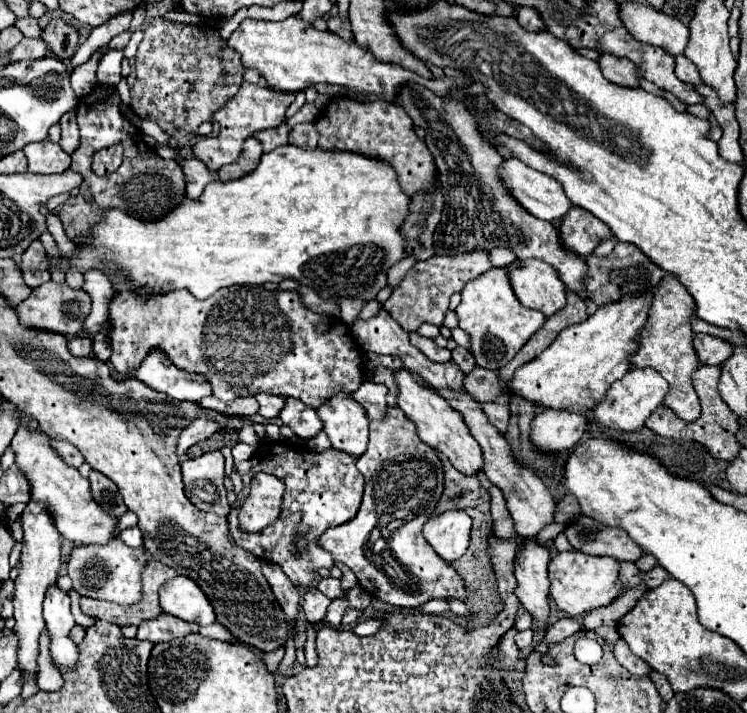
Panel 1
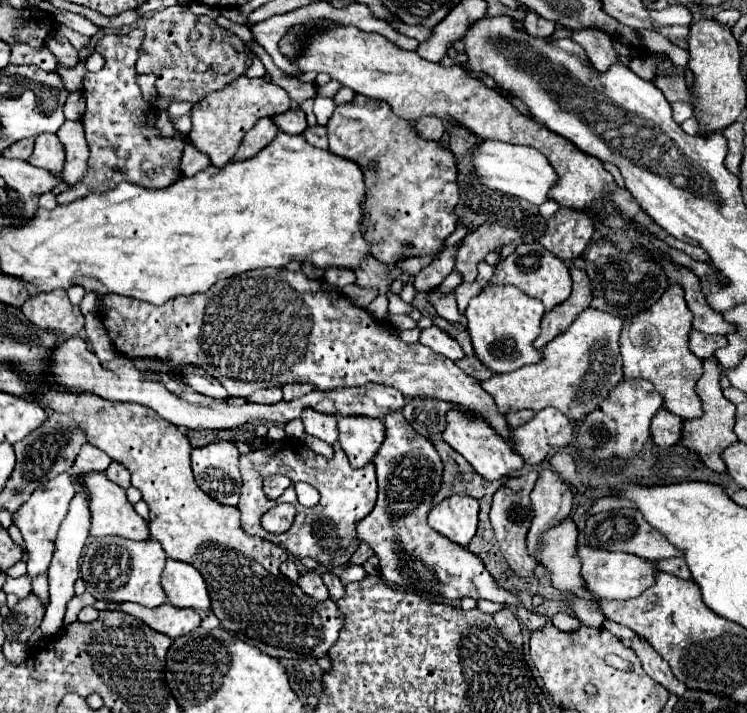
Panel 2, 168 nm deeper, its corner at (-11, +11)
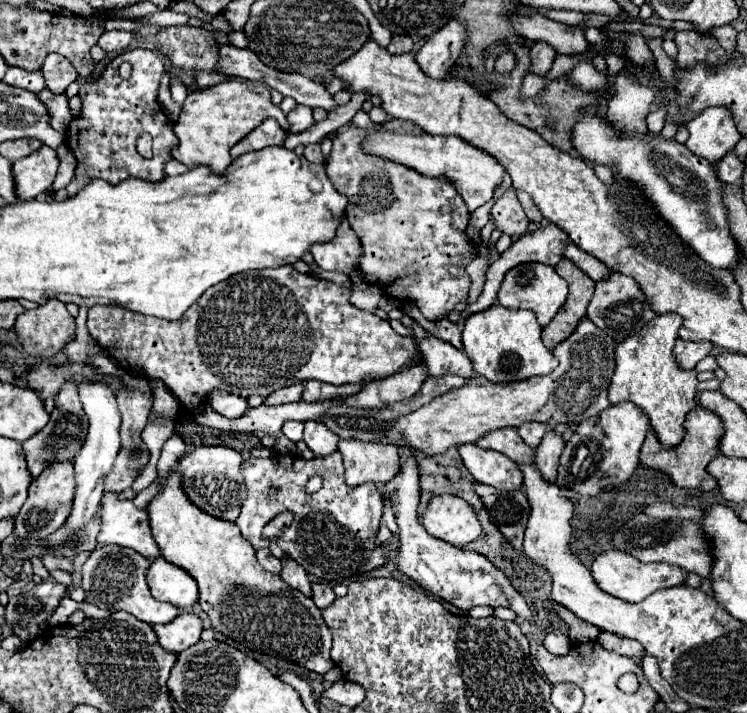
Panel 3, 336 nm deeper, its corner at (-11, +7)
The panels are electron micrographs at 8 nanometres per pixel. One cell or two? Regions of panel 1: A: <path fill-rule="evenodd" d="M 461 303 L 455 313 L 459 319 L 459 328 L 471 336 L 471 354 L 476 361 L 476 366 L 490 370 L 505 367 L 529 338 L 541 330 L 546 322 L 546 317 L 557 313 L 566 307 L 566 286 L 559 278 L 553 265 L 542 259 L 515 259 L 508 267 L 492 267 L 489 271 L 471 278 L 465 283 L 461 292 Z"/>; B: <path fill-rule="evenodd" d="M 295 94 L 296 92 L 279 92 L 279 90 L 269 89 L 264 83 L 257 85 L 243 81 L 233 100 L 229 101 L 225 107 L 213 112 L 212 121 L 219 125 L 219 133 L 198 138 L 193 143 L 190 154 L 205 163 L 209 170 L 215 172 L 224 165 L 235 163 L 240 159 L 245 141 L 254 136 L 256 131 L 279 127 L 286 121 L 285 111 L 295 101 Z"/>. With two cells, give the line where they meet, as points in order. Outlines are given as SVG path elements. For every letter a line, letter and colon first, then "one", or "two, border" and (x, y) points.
A: two, border (507, 267), (508, 279), (516, 298), (524, 306), (540, 310), (546, 316)
B: one

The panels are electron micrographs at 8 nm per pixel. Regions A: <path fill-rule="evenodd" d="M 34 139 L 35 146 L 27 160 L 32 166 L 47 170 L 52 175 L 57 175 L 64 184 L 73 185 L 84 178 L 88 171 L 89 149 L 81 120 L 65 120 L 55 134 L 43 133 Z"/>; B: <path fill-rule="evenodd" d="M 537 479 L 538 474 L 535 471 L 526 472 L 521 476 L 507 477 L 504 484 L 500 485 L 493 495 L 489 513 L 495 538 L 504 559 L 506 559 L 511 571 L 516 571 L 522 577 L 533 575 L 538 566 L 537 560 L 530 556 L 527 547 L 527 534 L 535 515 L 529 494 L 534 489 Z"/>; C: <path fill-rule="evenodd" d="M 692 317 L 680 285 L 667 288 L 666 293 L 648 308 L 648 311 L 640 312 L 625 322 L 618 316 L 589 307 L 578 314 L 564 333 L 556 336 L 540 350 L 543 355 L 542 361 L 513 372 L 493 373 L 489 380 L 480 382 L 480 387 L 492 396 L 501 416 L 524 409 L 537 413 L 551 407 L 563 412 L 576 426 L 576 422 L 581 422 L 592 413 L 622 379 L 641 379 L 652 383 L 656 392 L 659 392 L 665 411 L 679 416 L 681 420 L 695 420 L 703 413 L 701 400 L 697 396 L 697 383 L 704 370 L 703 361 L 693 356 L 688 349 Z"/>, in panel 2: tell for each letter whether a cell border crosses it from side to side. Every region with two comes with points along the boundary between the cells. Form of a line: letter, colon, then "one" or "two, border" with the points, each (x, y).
A: two, border (55, 133), (64, 151), (64, 162), (58, 174)
B: one
C: two, border (624, 322), (618, 339), (623, 378)

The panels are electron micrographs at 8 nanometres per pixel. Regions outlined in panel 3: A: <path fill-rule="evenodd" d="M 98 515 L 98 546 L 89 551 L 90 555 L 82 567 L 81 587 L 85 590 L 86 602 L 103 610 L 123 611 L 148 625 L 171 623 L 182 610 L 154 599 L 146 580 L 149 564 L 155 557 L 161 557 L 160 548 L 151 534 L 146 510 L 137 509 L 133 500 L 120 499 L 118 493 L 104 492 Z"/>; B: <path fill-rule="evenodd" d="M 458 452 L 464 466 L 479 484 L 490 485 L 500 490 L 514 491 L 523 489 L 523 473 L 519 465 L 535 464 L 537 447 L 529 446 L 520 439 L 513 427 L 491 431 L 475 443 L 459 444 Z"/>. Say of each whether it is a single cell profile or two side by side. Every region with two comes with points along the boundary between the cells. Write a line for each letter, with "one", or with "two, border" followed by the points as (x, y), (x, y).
A: two, border (98, 546), (100, 544), (116, 543), (125, 547), (131, 547), (142, 555), (153, 558)
B: two, border (475, 443), (480, 447), (490, 448), (507, 455), (518, 465)

